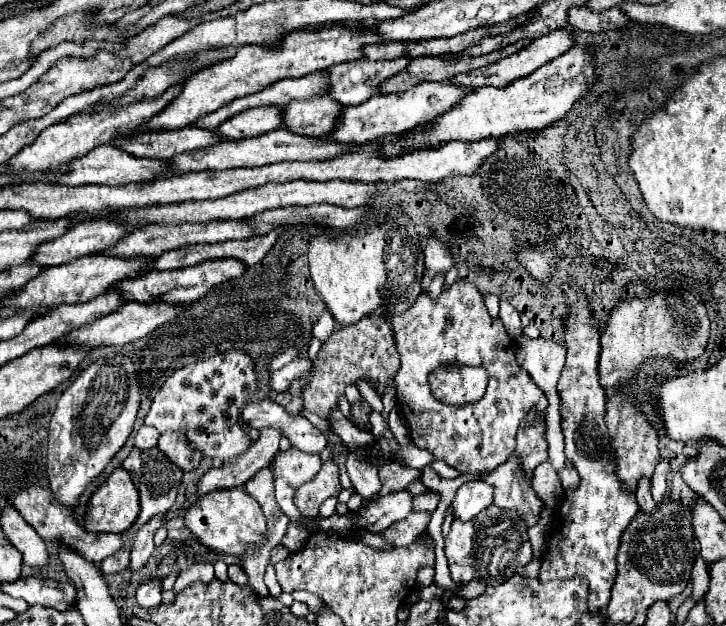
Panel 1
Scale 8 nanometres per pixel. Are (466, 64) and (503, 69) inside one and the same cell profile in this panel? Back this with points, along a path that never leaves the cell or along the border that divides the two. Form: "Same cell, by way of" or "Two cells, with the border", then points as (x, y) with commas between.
Two cells, with the border (450, 81), (454, 76), (483, 68), (512, 54), (516, 54), (516, 52), (529, 46), (531, 41)

